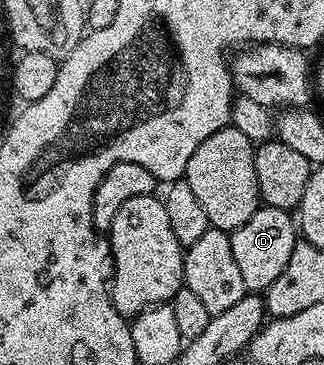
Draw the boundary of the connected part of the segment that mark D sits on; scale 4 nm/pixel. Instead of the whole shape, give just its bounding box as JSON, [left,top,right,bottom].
[229,204,299,291]

